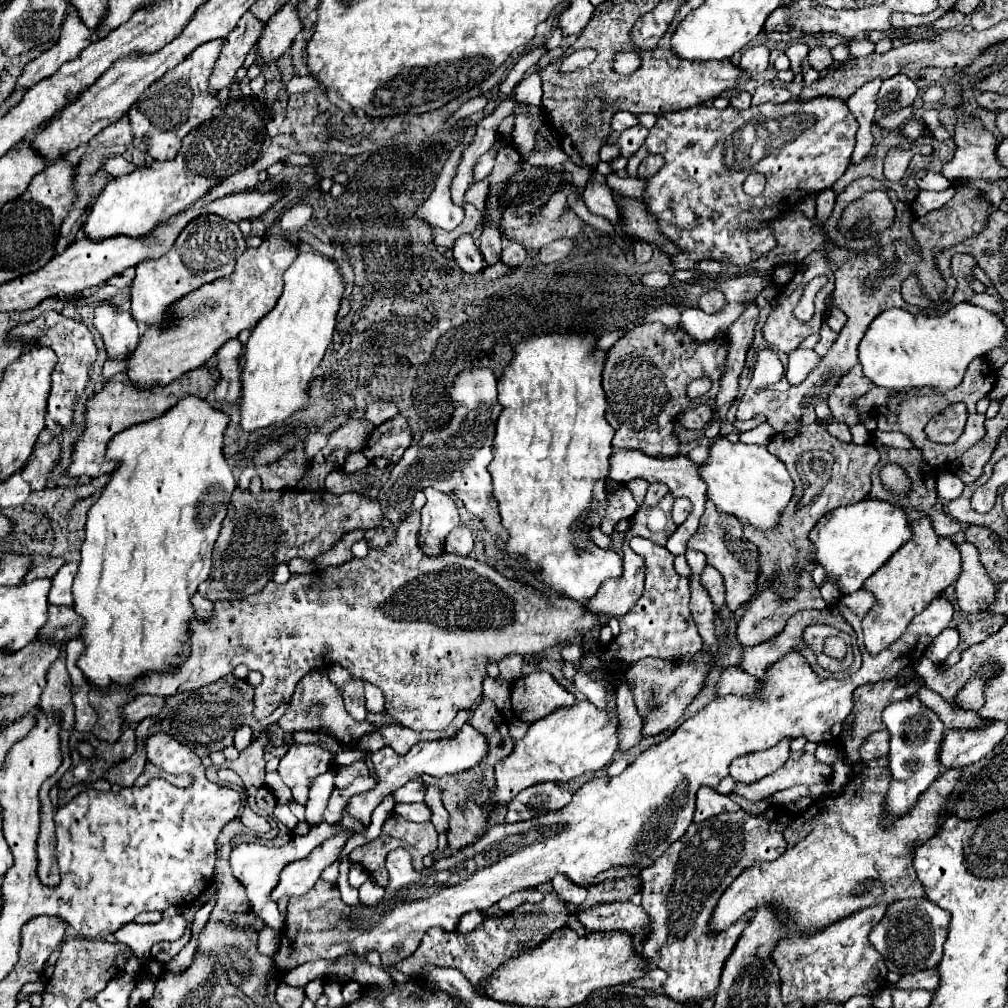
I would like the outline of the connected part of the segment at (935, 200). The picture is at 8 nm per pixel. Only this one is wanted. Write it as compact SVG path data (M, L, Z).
M954 186L942 192L920 192L918 198L912 202L912 210L916 216L924 216L928 210L936 210L940 204L946 204L954 196Z

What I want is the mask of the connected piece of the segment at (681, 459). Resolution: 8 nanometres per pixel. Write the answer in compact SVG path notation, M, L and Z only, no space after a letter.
M614 448L608 462L610 462L608 478L614 478L614 480L644 478L648 482L664 482L674 496L686 496L694 506L688 516L688 538L696 532L698 520L700 520L700 516L704 512L704 504L706 504L706 482L698 474L702 464L692 462L688 456L674 456L668 460L666 458L652 458L652 456L646 456L642 450L632 450L632 448Z

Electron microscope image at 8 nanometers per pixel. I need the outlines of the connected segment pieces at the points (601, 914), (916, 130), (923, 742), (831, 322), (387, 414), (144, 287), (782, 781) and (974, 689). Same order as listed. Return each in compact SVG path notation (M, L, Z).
M564 902L568 912L576 912L576 918L586 926L590 932L610 932L610 930L622 930L630 932L634 936L636 948L646 938L646 912L642 906L634 906L632 902L608 902L608 904L596 904L590 910L580 910L578 906Z
M910 119L904 122L903 126L899 130L912 143L920 135L922 135L924 129L926 129L926 126L922 122L915 121L914 119Z
M908 696L900 702L888 704L882 712L882 722L890 732L888 768L894 780L890 782L890 792L886 796L886 816L888 816L886 822L892 822L902 812L908 812L908 808L916 804L916 798L940 776L942 772L940 748L946 728L930 708L924 708L918 696Z
M830 308L830 310L826 312L826 318L824 318L824 324L828 324L828 326L830 326L830 330L838 332L838 330L842 328L844 320L846 320L846 316L844 316L842 312L838 312L836 308Z
M378 398L378 400L374 400L374 402L366 408L364 416L366 416L370 422L374 422L374 424L382 424L382 422L394 418L398 412L400 412L400 410L398 410L398 406L396 406L392 400Z
M220 218L222 228L200 228L198 220L192 220L176 238L172 248L158 260L144 260L136 266L136 278L130 286L130 300L132 300L132 316L138 322L152 324L152 326L166 326L166 308L186 296L186 292L192 292L194 288L200 288L202 284L222 278L226 274L232 274L234 264L238 256L246 250L244 234L240 232L236 222L230 222L226 218Z
M792 752L790 758L786 760L786 764L776 770L774 774L754 782L754 784L738 784L732 790L738 792L740 796L748 798L750 802L754 800L762 800L772 796L778 790L784 788L792 788L796 784L816 784L816 782L824 782L830 778L830 768L822 762L818 762L812 754L806 752Z
M970 680L966 684L966 688L962 688L962 692L956 696L956 704L964 710L978 710L984 704L984 696L982 696L982 688L984 682L978 680Z

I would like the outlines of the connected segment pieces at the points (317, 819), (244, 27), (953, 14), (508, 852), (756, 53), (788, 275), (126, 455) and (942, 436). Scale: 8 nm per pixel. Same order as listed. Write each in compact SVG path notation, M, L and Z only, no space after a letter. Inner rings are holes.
M332 766L326 774L318 776L318 780L314 780L314 784L310 786L310 800L308 800L308 806L306 806L306 820L310 822L312 828L322 824L322 820L324 820L328 798L332 794L332 790L336 788L334 778L336 778L336 768Z
M246 12L240 18L238 26L224 38L220 58L210 76L210 86L214 90L226 88L232 82L236 70L244 64L246 54L258 42L258 36L262 34L262 30L264 30L264 22L254 18L252 12Z
M950 10L950 12L946 12L940 20L936 20L932 26L936 28L936 30L948 30L948 28L958 28L958 26L962 26L964 24L964 14L960 14L960 12L956 12L956 10Z
M860 588L858 592L846 594L838 602L840 614L846 618L850 626L858 626L858 640L862 650L862 668L844 678L820 678L810 664L806 662L804 654L798 648L792 648L778 664L774 662L770 668L766 668L766 674L762 680L758 680L760 690L752 696L724 696L712 700L706 708L702 708L692 718L684 720L672 736L658 742L656 746L650 746L646 752L642 752L620 776L600 776L592 778L590 782L582 784L574 796L572 802L564 808L536 816L534 820L516 822L516 824L496 824L492 826L482 838L478 838L472 846L462 848L460 852L436 860L430 868L424 868L422 872L416 872L410 864L410 854L404 848L396 848L386 858L386 868L390 872L390 882L386 886L386 894L382 902L376 908L366 906L346 906L340 900L340 892L336 884L328 884L324 880L318 880L316 886L304 894L302 898L290 898L288 902L288 918L286 918L286 934L280 936L280 950L274 958L274 964L278 970L290 970L304 962L314 962L320 958L338 958L344 956L348 950L364 958L364 952L376 950L382 956L384 964L396 964L400 958L410 956L426 930L432 926L442 926L448 932L454 932L458 918L472 910L486 910L492 904L496 904L500 898L510 896L516 890L522 888L534 888L538 884L544 884L556 876L556 872L566 874L576 884L582 884L582 878L594 878L600 872L612 868L612 866L650 866L654 858L662 856L662 852L678 840L686 828L692 824L692 816L696 810L696 792L700 786L718 786L722 778L728 776L728 766L734 758L744 756L748 752L766 750L776 746L782 738L798 738L804 736L810 742L826 742L838 738L838 732L842 730L844 718L850 714L852 708L852 692L854 688L868 684L868 682L880 682L880 680L892 680L904 670L904 658L908 654L910 664L910 652L918 648L920 642L920 658L924 656L924 650L930 646L930 642L948 628L950 618L954 616L952 602L940 594L936 596L922 614L914 618L914 622L908 624L908 630L898 638L896 644L892 644L888 650L880 652L878 656L872 656L862 646L862 630L860 622L874 604L874 596L870 596L868 590Z
M766 46L746 48L746 50L742 52L740 66L748 70L748 76L750 76L750 78L756 78L756 76L758 76L760 72L764 72L766 66L768 66L768 48L766 48Z
M780 266L780 268L776 268L776 270L774 270L774 274L772 274L772 278L774 278L774 282L776 282L776 284L780 284L780 286L784 286L792 279L794 272L795 272L794 269Z
M186 396L182 398L176 406L172 406L168 412L164 412L164 416L142 422L142 424L134 424L122 432L118 432L106 446L106 460L116 462L114 472L110 474L110 482L108 486L102 490L100 498L94 502L94 506L88 510L88 522L86 522L86 540L82 544L82 560L80 560L80 568L72 586L72 594L74 594L74 610L84 618L84 630L82 630L82 638L86 642L86 650L84 654L78 658L78 668L84 672L84 676L98 688L102 688L102 692L90 690L90 704L94 706L96 714L98 714L98 722L92 730L94 736L98 736L100 740L108 740L114 742L120 736L120 728L122 728L122 718L120 718L120 706L126 704L126 700L132 700L132 696L126 692L128 686L144 676L146 672L166 672L170 668L174 668L174 664L178 664L178 660L182 660L182 656L186 656L186 644L180 644L182 640L186 640L186 624L196 616L194 608L190 604L190 596L196 592L198 584L204 582L210 574L212 568L212 546L218 538L220 532L220 524L226 516L226 506L230 502L230 496L236 488L236 478L224 458L222 452L222 444L224 444L224 432L228 428L228 414L212 408L206 400L198 398L198 396ZM110 682L116 682L120 688L112 694L106 694Z
M957 402L934 416L930 424L926 424L924 431L933 442L951 444L962 436L964 424L966 424L966 406L962 402Z

